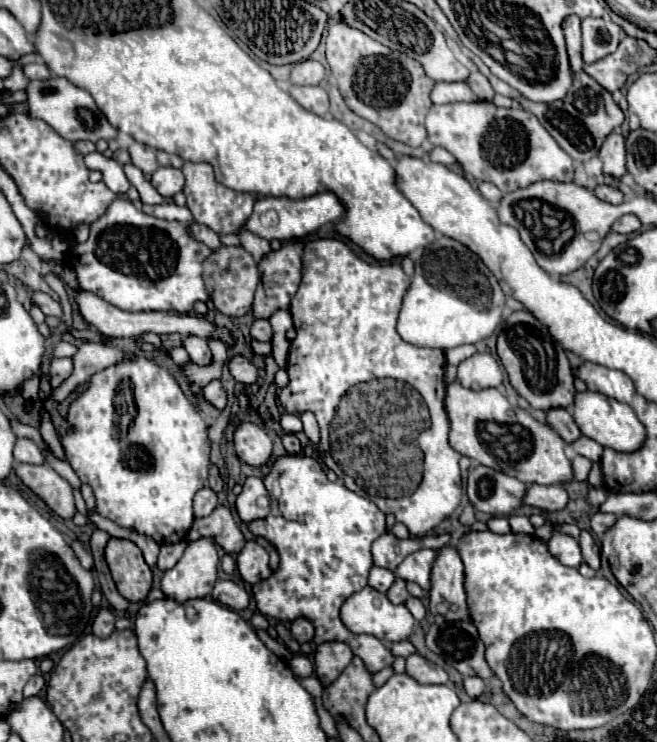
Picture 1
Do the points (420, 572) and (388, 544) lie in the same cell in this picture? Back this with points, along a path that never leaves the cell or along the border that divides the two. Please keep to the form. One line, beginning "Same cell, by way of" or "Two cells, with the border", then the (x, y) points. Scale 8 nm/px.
Two cells, with the border (394, 571), (410, 554), (412, 554), (412, 552), (417, 552), (418, 550), (423, 550), (424, 548), (438, 550)

